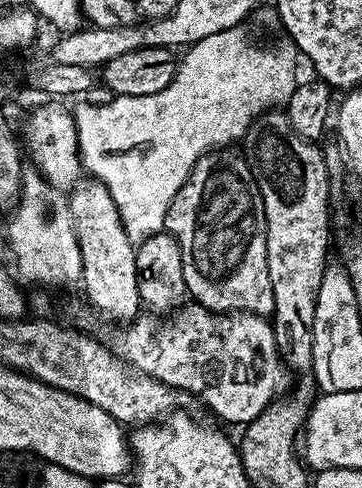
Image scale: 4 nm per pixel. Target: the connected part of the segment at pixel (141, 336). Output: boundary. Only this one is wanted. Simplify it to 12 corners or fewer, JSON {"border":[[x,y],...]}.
{"border":[[187,301],[111,329],[121,362],[253,422],[288,390],[264,316]]}

